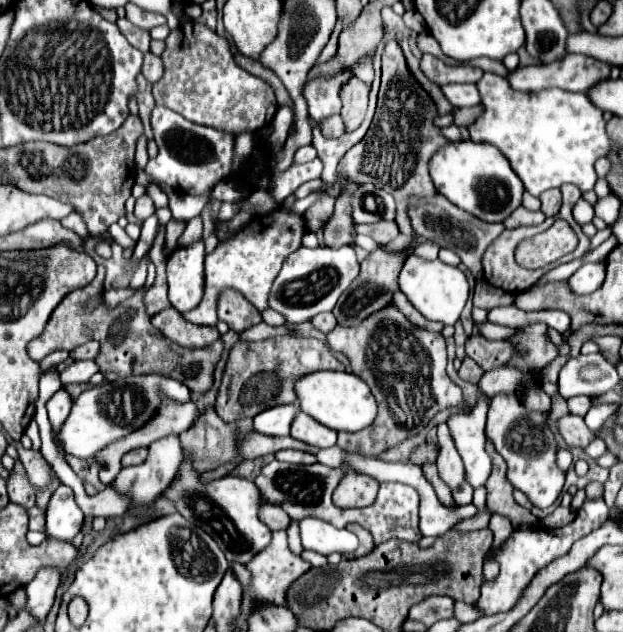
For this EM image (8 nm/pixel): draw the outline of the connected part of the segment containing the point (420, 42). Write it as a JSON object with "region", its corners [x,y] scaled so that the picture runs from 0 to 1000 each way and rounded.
{"region":[[[676,51],[676,54],[673,54],[673,60],[669,60],[669,73],[673,73],[673,79],[676,79],[676,82],[698,85],[701,92],[708,92],[708,95],[711,95],[711,98],[717,98],[717,101],[737,101],[737,98],[730,98],[727,92],[717,92],[717,89],[711,85],[711,79],[705,76],[705,70],[698,66],[698,60],[695,60],[692,54]]]}

